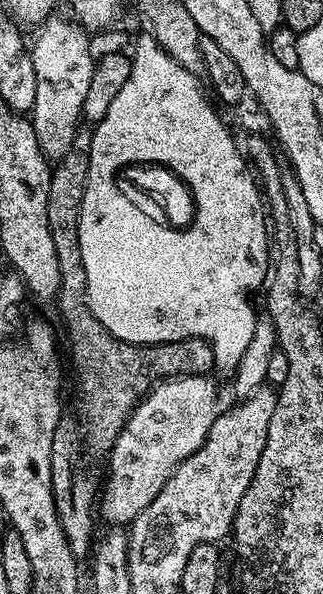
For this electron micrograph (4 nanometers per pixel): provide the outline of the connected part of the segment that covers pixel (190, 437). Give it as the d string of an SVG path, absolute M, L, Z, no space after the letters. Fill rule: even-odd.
M185 375L160 382L146 394L138 406L128 417L124 429L116 437L114 448L110 451L108 470L104 475L104 486L100 491L100 515L110 522L110 525L129 525L134 518L152 501L156 501L156 493L164 489L168 477L176 473L176 469L185 459L192 457L200 445L208 437L208 429L212 429L212 421L220 413L218 407L218 387L210 375Z

